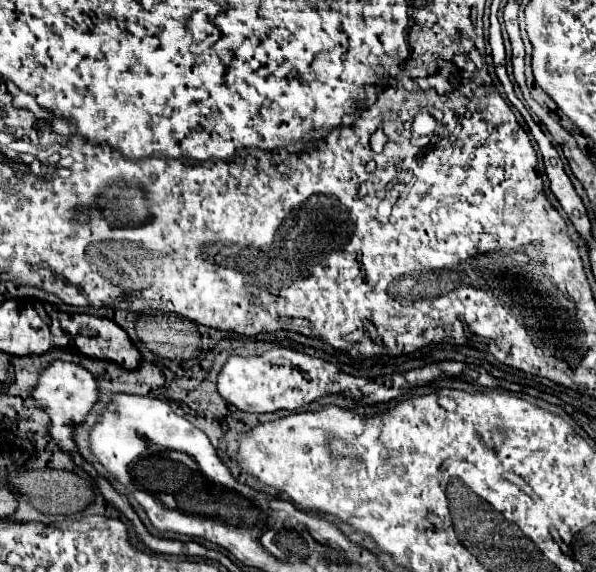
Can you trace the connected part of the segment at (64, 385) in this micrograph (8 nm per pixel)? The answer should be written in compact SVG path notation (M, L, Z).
M55 359L51 365L47 365L45 369L39 371L39 379L37 379L37 385L33 387L31 395L35 399L35 407L43 409L49 415L49 419L51 419L49 429L51 429L51 437L55 439L57 447L67 453L73 453L73 457L79 459L75 443L73 443L73 429L87 417L93 403L97 401L95 377L77 363Z

